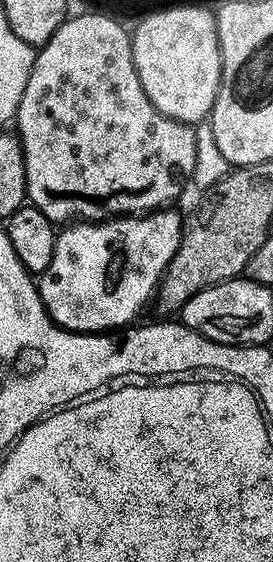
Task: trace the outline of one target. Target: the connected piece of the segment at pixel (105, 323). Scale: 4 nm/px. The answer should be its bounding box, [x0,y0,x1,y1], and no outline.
[36,208,183,334]

